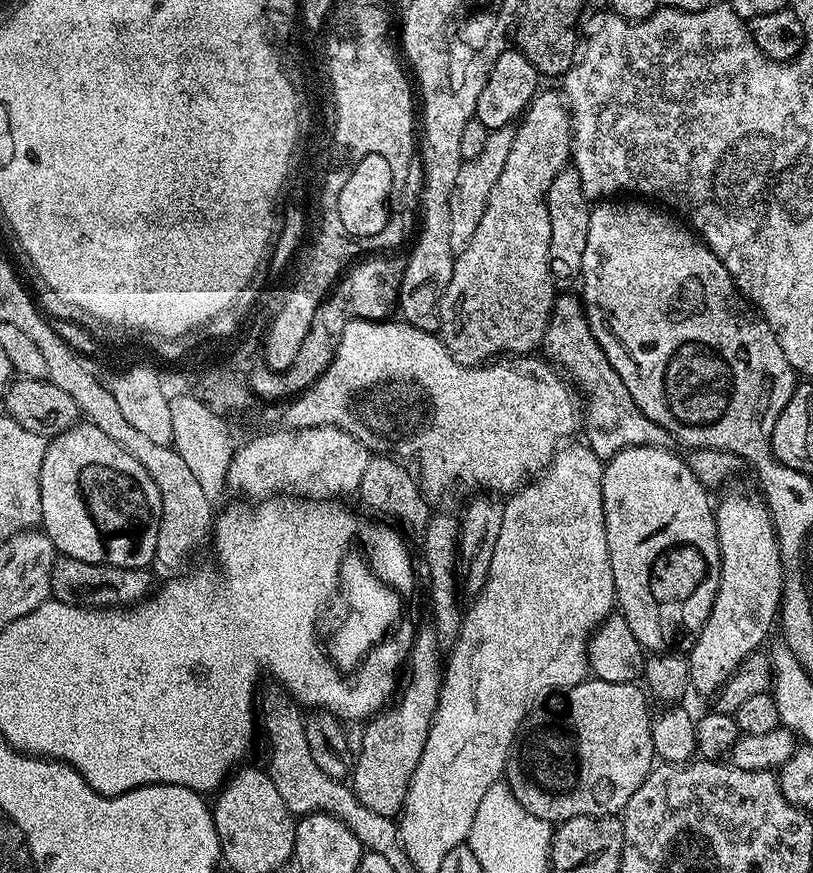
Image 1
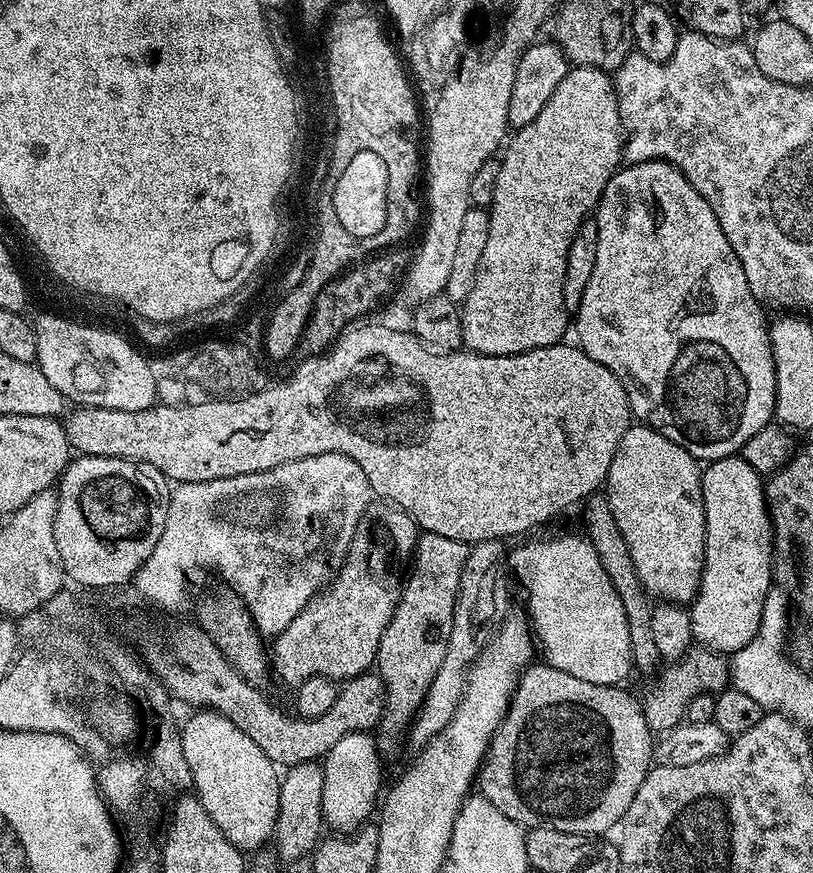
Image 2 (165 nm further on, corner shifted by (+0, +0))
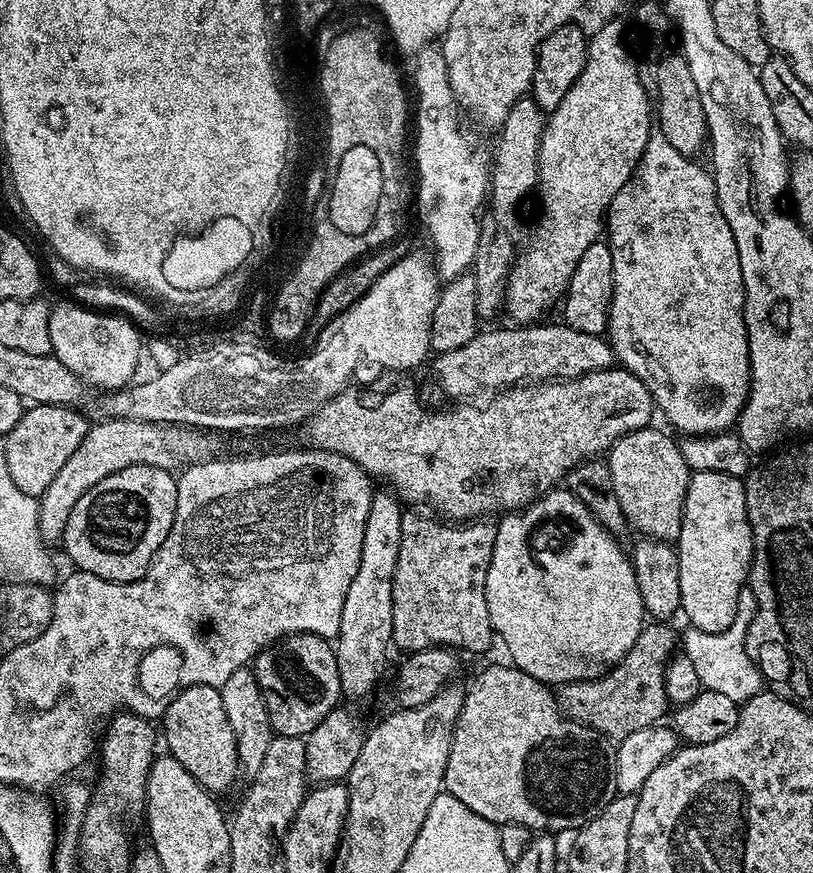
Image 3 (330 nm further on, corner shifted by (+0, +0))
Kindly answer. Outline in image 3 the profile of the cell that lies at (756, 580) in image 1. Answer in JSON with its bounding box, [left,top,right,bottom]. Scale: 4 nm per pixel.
[674,472,752,632]

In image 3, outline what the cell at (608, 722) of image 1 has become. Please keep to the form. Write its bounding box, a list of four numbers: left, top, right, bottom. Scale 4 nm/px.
[443,663,610,834]

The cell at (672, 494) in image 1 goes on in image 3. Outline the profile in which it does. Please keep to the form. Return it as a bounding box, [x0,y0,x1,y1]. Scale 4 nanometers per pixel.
[606,426,690,541]

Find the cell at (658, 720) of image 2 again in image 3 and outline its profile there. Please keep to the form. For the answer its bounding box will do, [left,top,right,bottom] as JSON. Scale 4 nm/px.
[559,622,678,742]

